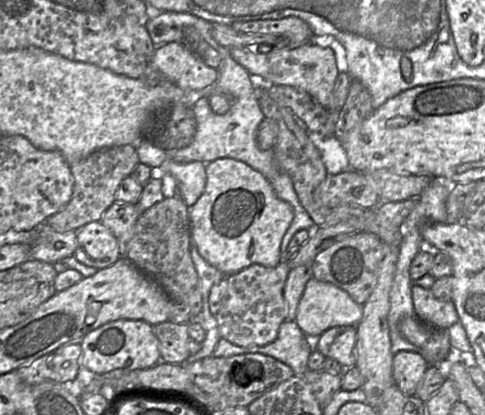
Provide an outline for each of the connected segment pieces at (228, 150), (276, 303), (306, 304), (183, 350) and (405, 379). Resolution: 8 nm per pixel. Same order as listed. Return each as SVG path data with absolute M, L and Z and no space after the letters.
M217 45L216 49L221 57L218 71L218 79L210 89L210 95L221 92L232 100L229 111L223 115L214 113L208 103L208 97L202 97L192 106L197 130L193 141L185 148L175 152L169 152L170 158L176 162L202 162L207 164L220 158L231 158L244 162L252 169L260 172L269 182L275 176L275 158L272 149L260 150L256 143L256 131L259 124L265 118L256 99L256 87L253 81L257 77L250 76L249 72L238 64L231 56L230 50Z
M282 259L275 267L251 265L215 284L210 290L209 307L221 338L241 347L273 342L286 318L283 290L289 271L288 261Z
M312 277L307 282L300 299L295 321L306 336L316 339L327 329L335 326L356 326L362 316L363 305L356 303L346 291Z
M166 321L152 326L159 342L161 361L172 364L186 363L191 355L188 349L188 323Z
M399 351L393 357L393 378L400 391L407 396L415 396L429 363L412 351Z

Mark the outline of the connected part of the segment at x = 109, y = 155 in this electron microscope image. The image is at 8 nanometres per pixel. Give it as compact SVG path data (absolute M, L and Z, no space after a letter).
M128 144L98 150L70 165L74 182L71 200L60 212L47 218L45 224L57 232L78 232L86 224L100 221L104 212L116 201L115 193L119 184L131 175L138 163L135 146Z

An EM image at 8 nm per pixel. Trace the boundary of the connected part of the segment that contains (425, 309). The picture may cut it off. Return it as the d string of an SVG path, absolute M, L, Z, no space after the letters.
M413 283L412 299L417 318L432 327L448 329L459 321L459 315L452 300L439 300L430 289Z

